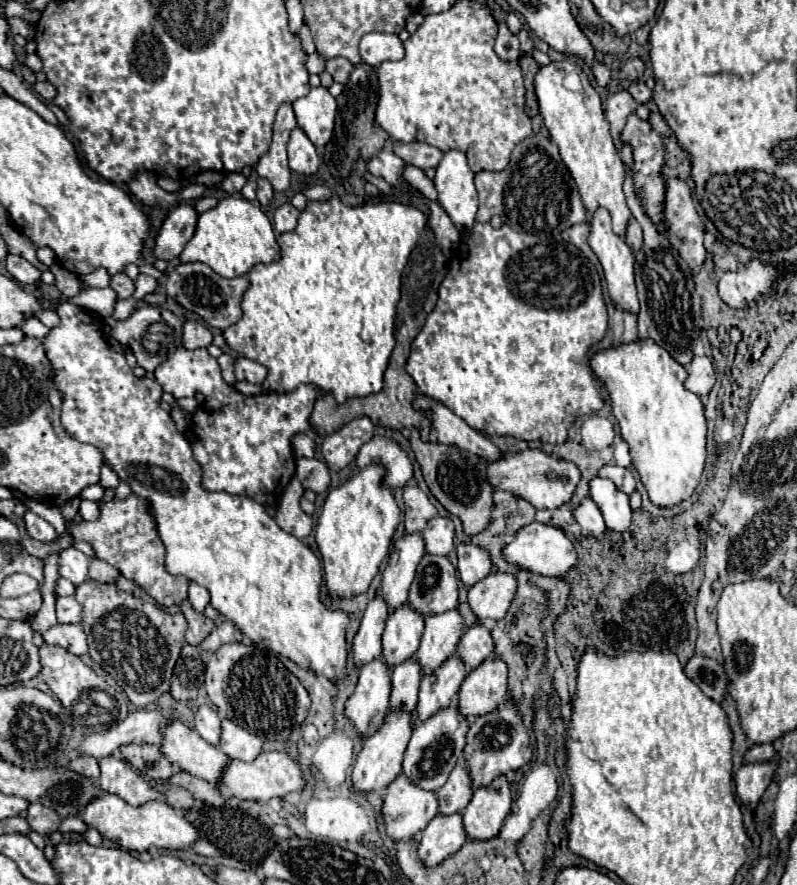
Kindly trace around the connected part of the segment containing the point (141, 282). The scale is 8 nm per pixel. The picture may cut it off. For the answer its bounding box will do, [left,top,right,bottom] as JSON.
[134,274,156,300]

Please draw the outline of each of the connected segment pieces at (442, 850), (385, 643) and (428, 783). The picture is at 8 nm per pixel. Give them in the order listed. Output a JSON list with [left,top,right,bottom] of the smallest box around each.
[[418,814,466,866],[382,604,424,670],[402,704,468,792]]

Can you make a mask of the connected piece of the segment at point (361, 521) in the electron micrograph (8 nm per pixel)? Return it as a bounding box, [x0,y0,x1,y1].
[316,466,400,598]

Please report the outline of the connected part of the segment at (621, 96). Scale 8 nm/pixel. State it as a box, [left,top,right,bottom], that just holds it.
[606,90,638,148]

